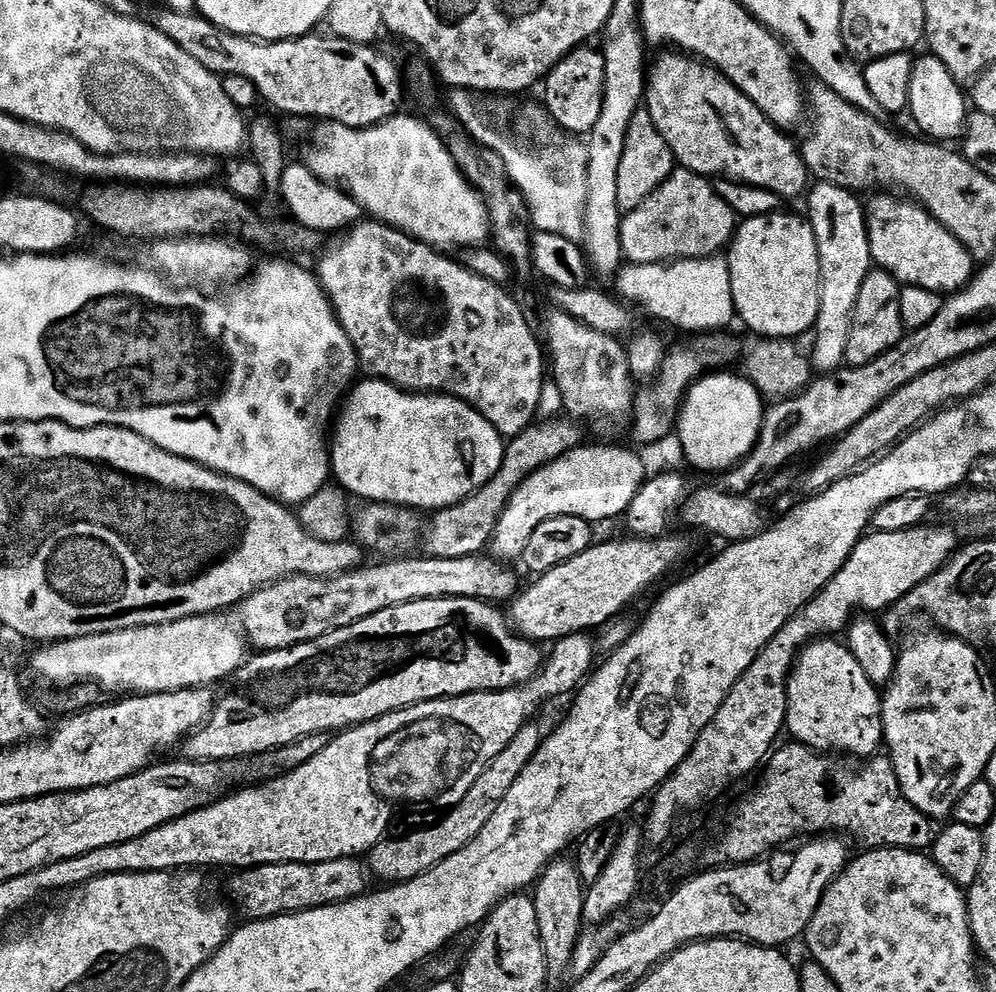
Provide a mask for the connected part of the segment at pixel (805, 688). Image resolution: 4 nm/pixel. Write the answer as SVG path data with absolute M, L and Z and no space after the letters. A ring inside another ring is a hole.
M836 638L813 640L796 657L796 667L788 679L788 723L786 732L795 743L805 744L821 754L847 754L852 758L871 758L881 751L884 744L884 713L882 696L877 685L866 678L858 658L848 648L847 643Z

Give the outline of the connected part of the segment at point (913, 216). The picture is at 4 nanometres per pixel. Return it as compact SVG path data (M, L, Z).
M876 194L871 197L872 201L867 201L866 215L868 217L868 237L870 238L870 250L872 251L872 263L877 269L883 270L891 274L901 286L922 286L922 290L934 290L941 294L951 294L960 291L961 288L967 286L969 280L974 275L974 261L972 255L968 253L962 246L962 242L958 242L958 238L954 238L954 234L950 234L950 230L946 230L946 226L942 226L931 214L919 204L915 202L907 202L903 204L901 197L896 194Z

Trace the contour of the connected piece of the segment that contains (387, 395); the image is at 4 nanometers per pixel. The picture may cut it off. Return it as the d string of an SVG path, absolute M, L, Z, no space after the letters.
M362 380L347 393L330 436L332 476L353 497L439 510L477 492L502 466L505 437L465 400L413 394L395 388L389 380Z

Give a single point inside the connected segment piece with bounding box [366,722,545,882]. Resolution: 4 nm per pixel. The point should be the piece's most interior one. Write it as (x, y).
(399, 860)

